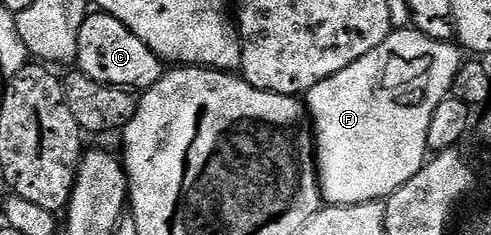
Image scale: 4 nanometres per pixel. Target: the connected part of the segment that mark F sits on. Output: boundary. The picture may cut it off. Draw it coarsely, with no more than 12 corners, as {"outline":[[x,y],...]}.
{"outline":[[397,29],[307,93],[321,198],[388,199],[427,162],[463,62]]}

